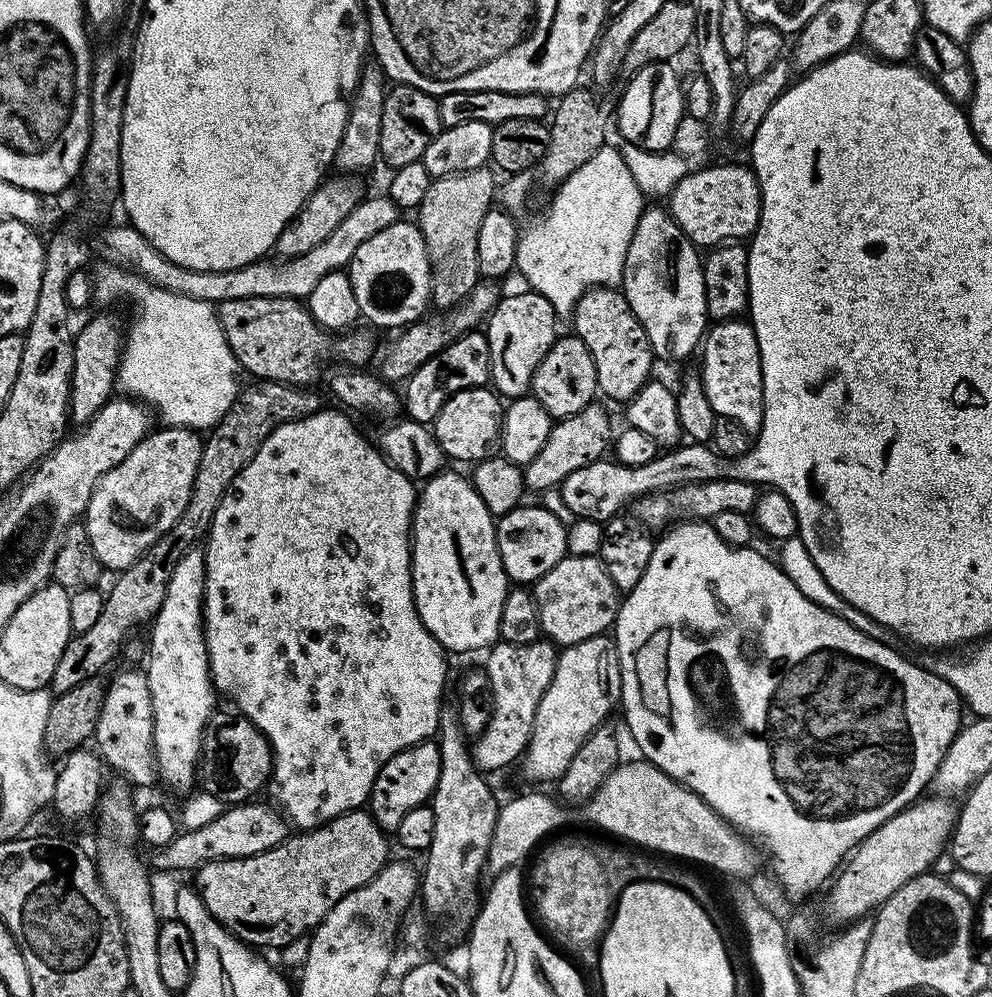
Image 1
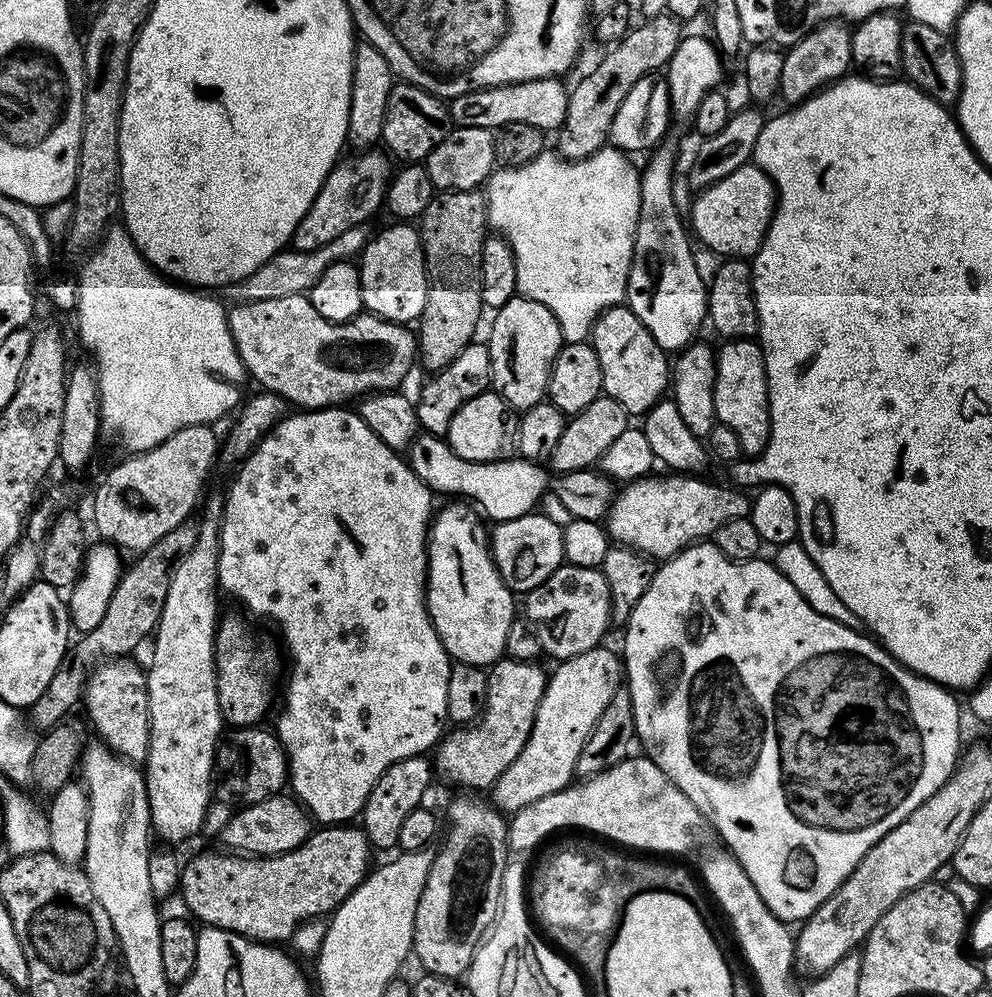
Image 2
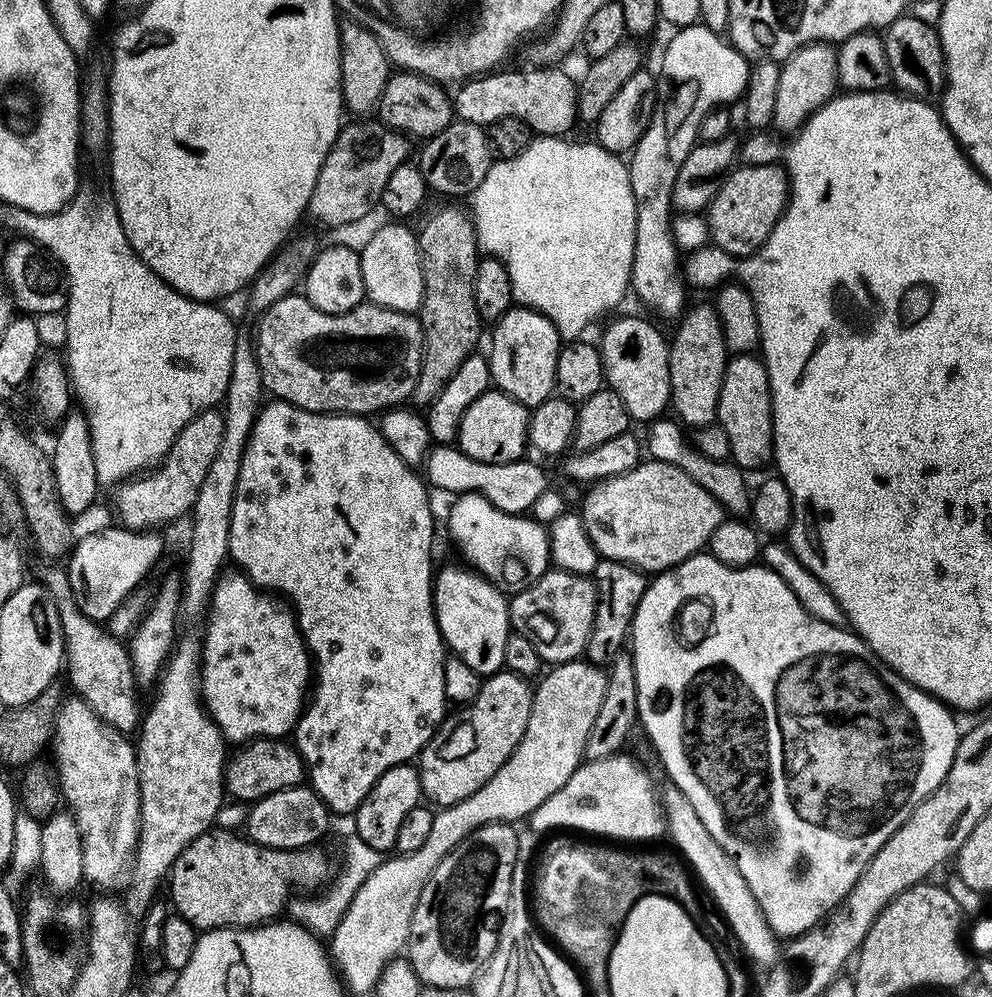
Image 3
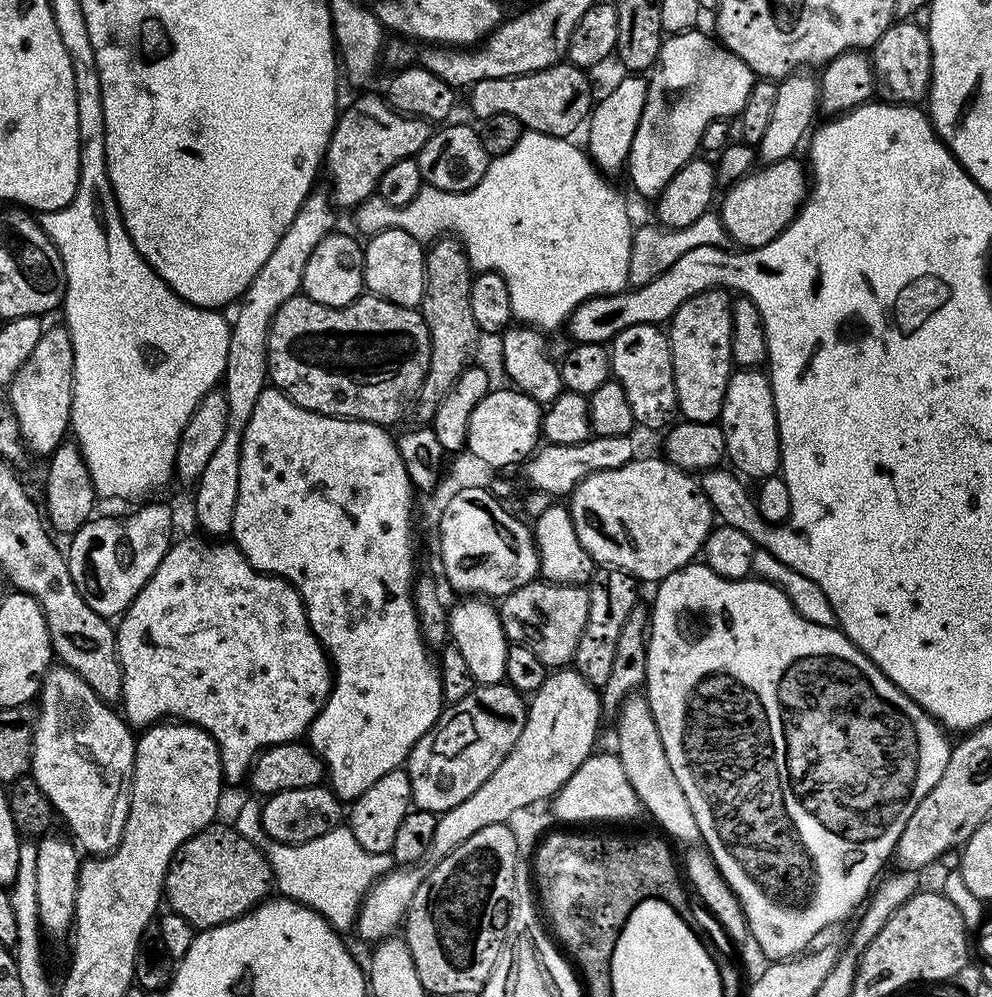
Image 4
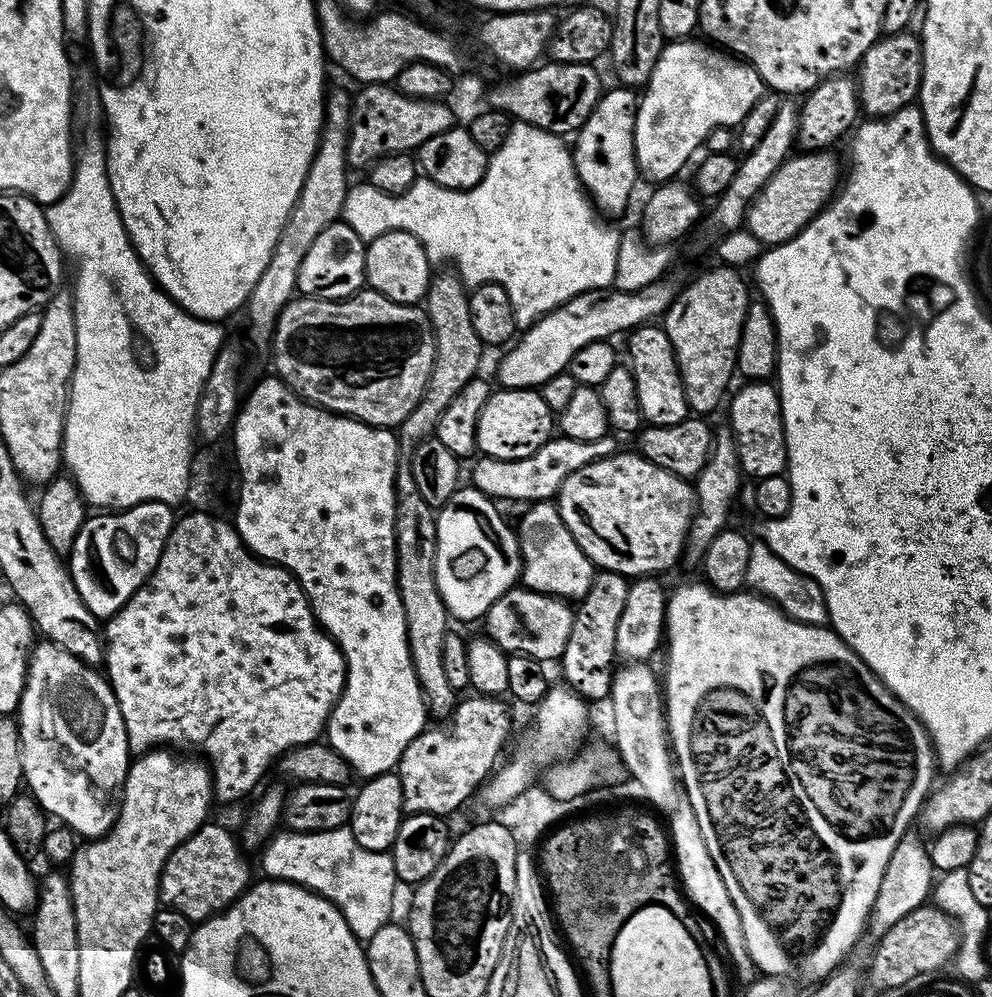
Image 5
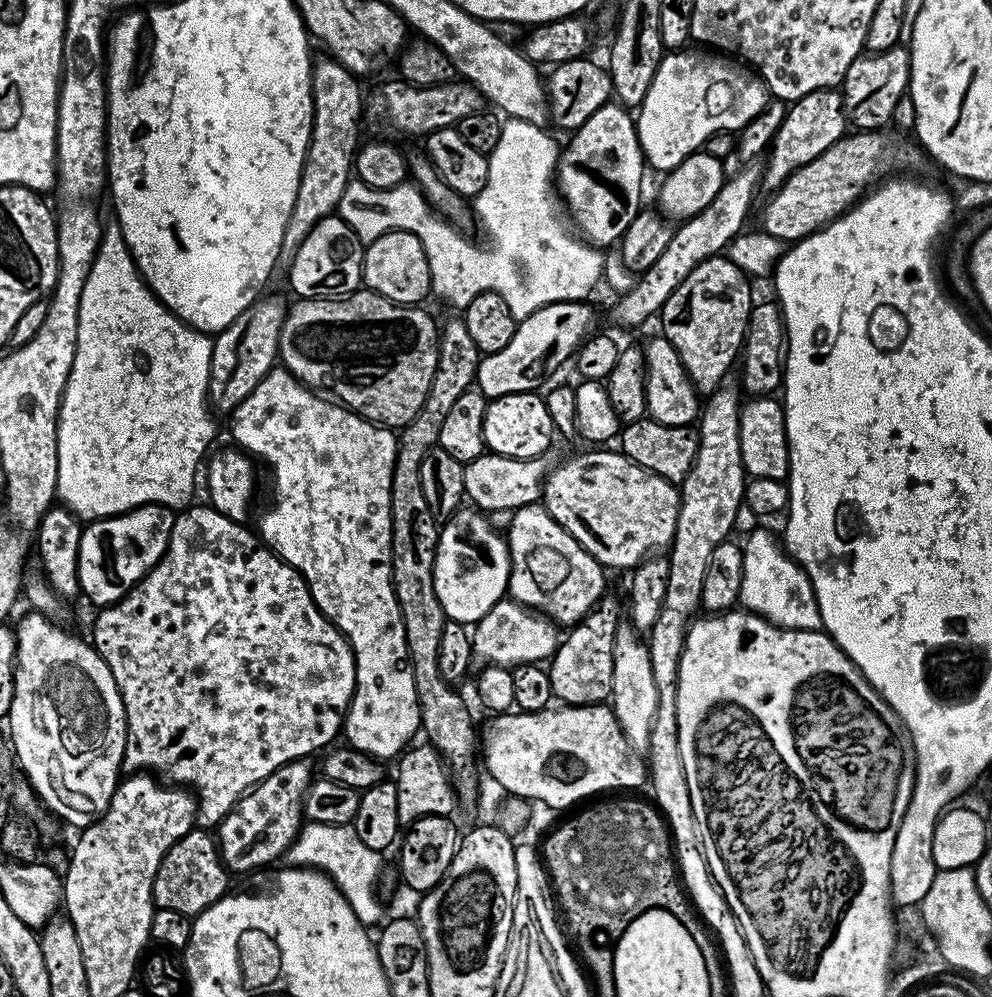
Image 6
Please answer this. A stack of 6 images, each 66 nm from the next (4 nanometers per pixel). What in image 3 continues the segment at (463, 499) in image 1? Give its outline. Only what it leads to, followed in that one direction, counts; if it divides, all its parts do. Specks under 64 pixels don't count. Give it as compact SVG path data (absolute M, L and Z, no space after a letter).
M457 564L435 573L436 625L440 627L445 645L460 655L470 670L474 670L481 678L487 678L504 668L504 651L510 635L508 600L501 589L479 572Z

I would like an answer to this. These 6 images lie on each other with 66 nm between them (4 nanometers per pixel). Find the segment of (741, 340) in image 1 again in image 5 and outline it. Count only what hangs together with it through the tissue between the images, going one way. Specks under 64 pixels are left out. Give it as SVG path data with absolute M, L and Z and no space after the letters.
M744 382L737 392L735 389L731 393L730 403L727 405L727 423L731 427L732 437L736 439L741 473L745 477L754 476L757 481L771 476L784 476L788 466L780 394L770 385L772 384L768 382Z

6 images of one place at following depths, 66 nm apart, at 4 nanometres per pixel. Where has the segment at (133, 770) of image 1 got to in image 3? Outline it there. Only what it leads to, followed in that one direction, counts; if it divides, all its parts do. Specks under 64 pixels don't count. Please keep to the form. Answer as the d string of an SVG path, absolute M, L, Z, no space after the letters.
M63 567L50 569L42 577L42 583L56 602L64 635L66 676L68 672L68 680L76 691L73 693L86 701L90 710L94 710L94 714L102 718L102 722L122 733L135 733L142 723L142 707L140 708L140 700L136 697L138 685L125 641L113 636L103 623L82 614L82 610L76 605L76 597L72 595L68 573Z

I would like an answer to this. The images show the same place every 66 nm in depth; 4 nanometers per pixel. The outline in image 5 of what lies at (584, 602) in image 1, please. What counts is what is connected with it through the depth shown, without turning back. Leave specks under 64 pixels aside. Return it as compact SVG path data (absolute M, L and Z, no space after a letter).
M523 586L511 588L488 607L482 618L487 639L501 652L517 656L533 656L545 662L559 661L566 650L566 638L570 638L574 608L569 601L558 596L547 596Z

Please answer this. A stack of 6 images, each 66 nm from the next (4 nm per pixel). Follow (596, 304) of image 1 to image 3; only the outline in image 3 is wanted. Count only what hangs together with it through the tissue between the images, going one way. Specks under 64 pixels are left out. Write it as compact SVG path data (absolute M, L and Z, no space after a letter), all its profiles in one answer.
M624 316L609 326L604 337L598 340L598 347L604 363L605 383L620 396L631 419L642 424L659 419L667 411L672 395L667 337L644 318Z

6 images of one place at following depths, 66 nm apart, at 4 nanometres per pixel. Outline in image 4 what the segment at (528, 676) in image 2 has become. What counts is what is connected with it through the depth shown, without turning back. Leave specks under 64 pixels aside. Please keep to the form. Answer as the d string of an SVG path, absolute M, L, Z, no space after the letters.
M501 682L498 684L482 684L472 689L466 698L448 704L441 711L440 717L434 726L410 750L406 761L406 771L410 778L413 805L422 812L435 812L437 814L458 806L458 802L466 802L498 766L514 750L518 742L518 734L522 734L522 726L528 717L528 706L525 697L512 689L511 684Z

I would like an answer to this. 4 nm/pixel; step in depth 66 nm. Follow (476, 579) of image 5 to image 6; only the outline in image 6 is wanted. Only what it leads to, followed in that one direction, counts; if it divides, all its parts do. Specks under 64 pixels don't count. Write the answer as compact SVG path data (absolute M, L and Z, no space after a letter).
M460 506L440 530L434 566L434 590L449 621L474 626L499 600L505 599L512 573L508 541L492 529L485 513L476 506Z

